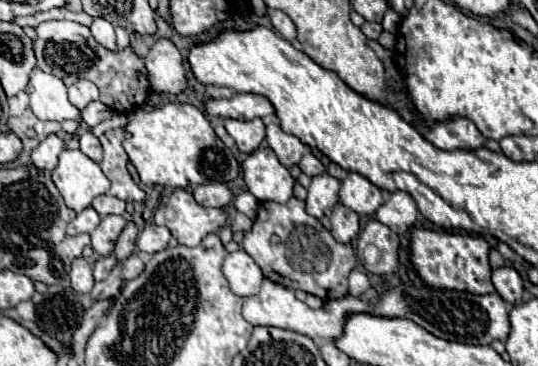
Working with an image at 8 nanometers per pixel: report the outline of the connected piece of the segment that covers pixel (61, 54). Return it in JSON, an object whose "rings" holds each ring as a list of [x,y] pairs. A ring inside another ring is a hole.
{"rings":[[[46,21],[38,25],[36,33],[38,39],[34,41],[34,53],[42,71],[60,77],[66,85],[72,85],[82,77],[90,79],[100,89],[100,101],[118,113],[128,113],[146,103],[150,95],[148,71],[144,59],[132,47],[110,51],[96,43],[88,27],[74,21]]]}

